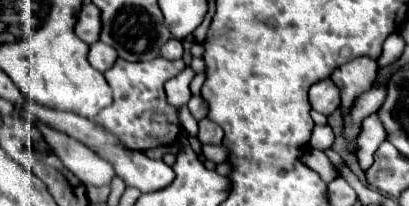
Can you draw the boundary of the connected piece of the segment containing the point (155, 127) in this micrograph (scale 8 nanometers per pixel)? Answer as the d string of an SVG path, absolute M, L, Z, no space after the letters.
M154 58L154 60L144 60L144 62L128 62L128 60L116 60L110 70L104 72L108 86L112 88L114 102L106 106L94 122L102 124L106 130L116 134L122 144L134 150L148 150L156 146L172 146L174 140L182 134L180 122L178 122L178 110L172 108L166 102L164 94L164 82L184 68L184 60L164 60L164 58Z

